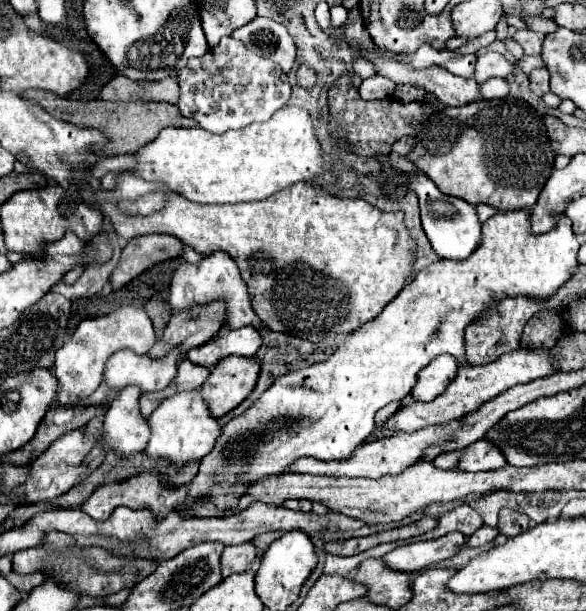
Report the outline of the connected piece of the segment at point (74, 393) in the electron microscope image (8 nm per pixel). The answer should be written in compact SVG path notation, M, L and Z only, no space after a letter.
M126 305L126 307L122 307L114 313L108 313L108 315L84 319L78 325L78 329L74 331L72 339L66 345L62 345L56 353L54 375L60 381L60 393L56 397L56 403L66 405L66 407L80 405L102 383L104 365L112 353L116 353L118 349L132 349L134 353L142 355L142 353L148 353L148 349L154 343L156 343L154 327L152 327L152 321L144 309Z

